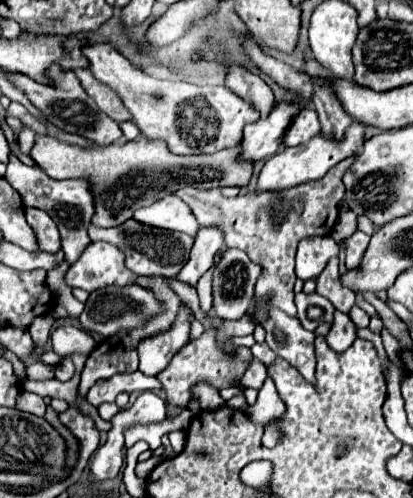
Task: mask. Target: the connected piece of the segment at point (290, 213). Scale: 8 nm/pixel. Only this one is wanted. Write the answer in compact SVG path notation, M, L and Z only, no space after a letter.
M349 157L329 169L325 177L317 181L307 181L305 185L297 185L293 189L277 193L277 205L283 205L283 213L269 213L269 191L259 193L247 193L239 195L235 199L221 197L219 189L199 191L193 187L181 187L175 195L181 197L191 213L195 215L199 227L217 227L225 235L225 245L241 249L249 255L249 259L257 265L261 265L261 277L255 285L255 295L263 297L267 293L273 293L273 299L267 301L263 307L257 309L259 315L267 315L267 309L275 305L277 309L285 311L287 315L295 315L295 303L293 303L293 285L295 285L295 249L297 243L305 237L313 235L331 235L333 225L339 215L339 201L345 195L345 187L341 183L343 173L349 169L349 165L355 161L355 157Z

